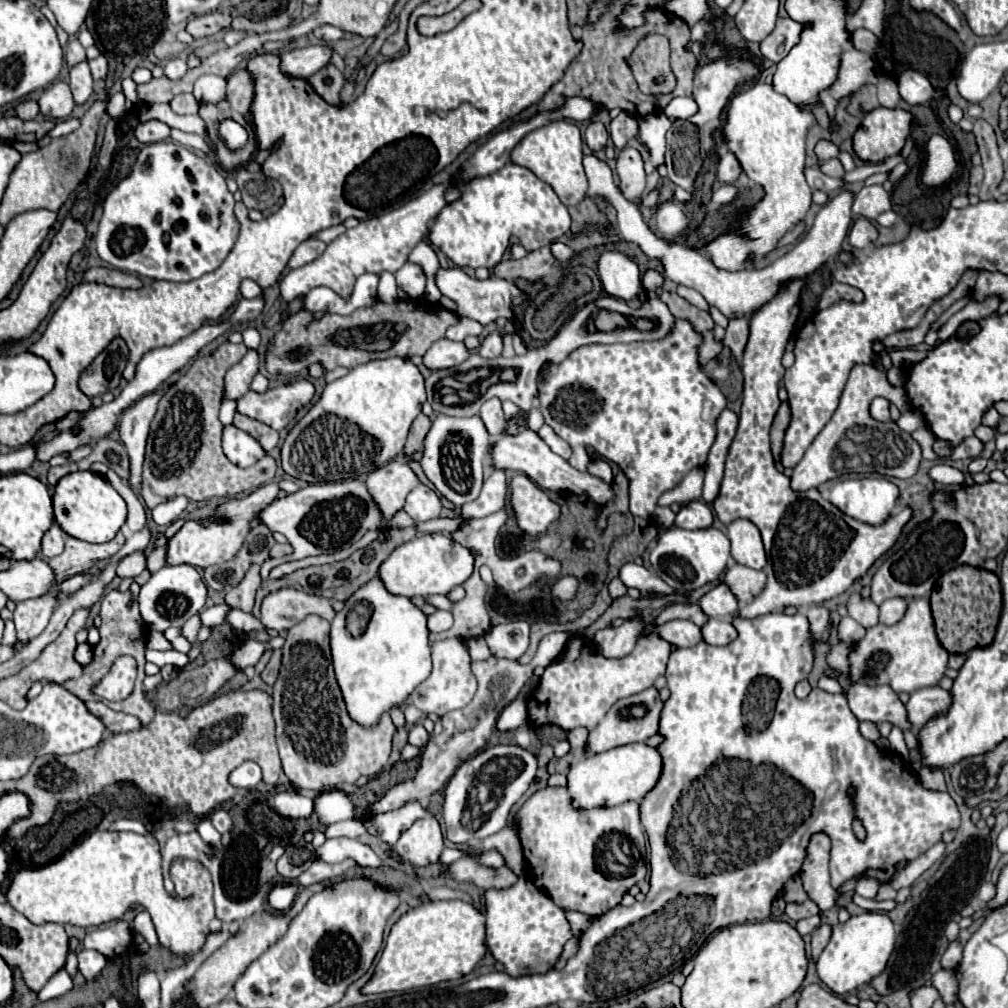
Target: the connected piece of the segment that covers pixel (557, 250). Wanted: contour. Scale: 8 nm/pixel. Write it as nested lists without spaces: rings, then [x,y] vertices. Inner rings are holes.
[[[552,242],[550,244],[550,250],[552,250],[552,256],[558,262],[568,262],[574,256],[574,250],[566,242]]]

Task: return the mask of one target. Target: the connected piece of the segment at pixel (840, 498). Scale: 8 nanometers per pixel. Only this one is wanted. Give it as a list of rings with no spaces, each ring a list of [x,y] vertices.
[[[870,474],[842,480],[830,490],[830,502],[844,514],[878,526],[882,524],[898,498],[898,488],[886,477]]]

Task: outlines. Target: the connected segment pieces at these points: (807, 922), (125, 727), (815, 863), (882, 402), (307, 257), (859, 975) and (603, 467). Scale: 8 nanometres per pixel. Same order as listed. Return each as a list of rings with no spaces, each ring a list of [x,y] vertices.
[[[810,916],[810,918],[802,918],[796,922],[796,930],[804,936],[804,934],[812,934],[816,928],[820,926],[820,916]]]
[[[86,702],[86,708],[90,714],[94,714],[96,718],[102,720],[104,728],[112,734],[122,734],[122,732],[132,732],[138,730],[142,724],[138,722],[138,718],[134,718],[132,714],[122,714],[122,712],[114,712],[110,710],[104,702]]]
[[[814,834],[808,846],[806,862],[800,870],[800,878],[808,898],[816,902],[822,912],[830,910],[836,904],[836,890],[830,886],[828,876],[828,854],[830,838],[826,838],[826,834]]]
[[[874,398],[874,402],[872,402],[872,406],[870,406],[870,414],[872,414],[872,418],[874,420],[878,420],[878,422],[886,422],[886,420],[890,420],[890,400],[886,400],[886,398]]]
[[[308,238],[306,242],[302,242],[302,244],[294,250],[294,254],[292,254],[288,266],[290,266],[290,268],[300,268],[300,266],[304,266],[304,264],[316,260],[324,250],[326,250],[326,244],[324,244],[322,240],[318,240],[318,238]]]
[[[862,912],[858,916],[852,916],[848,922],[836,924],[832,928],[832,938],[816,962],[818,976],[830,990],[834,990],[840,996],[846,996],[858,986],[868,984],[886,968],[894,942],[896,942],[894,922],[890,920],[888,914]]]
[[[594,460],[594,462],[590,462],[590,464],[588,464],[588,472],[590,472],[592,476],[608,482],[608,484],[612,482],[612,470],[610,470],[608,462],[604,462],[604,460]]]

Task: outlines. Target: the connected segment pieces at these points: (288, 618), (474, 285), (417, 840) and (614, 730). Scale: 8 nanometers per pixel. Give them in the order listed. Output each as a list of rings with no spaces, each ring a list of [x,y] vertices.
[[[282,588],[268,594],[262,602],[262,622],[274,630],[288,630],[310,614],[318,614],[326,620],[336,616],[332,602],[322,596],[312,596],[296,588]]]
[[[440,268],[436,272],[436,284],[440,288],[440,292],[448,298],[452,298],[458,304],[458,316],[468,316],[478,320],[482,326],[496,322],[498,318],[512,318],[512,308],[520,306],[524,300],[524,294],[514,286],[514,282],[508,280],[500,280],[496,276],[490,276],[486,280],[478,280],[478,278],[470,278],[468,274],[464,274],[460,268]]]
[[[426,816],[416,820],[396,842],[394,850],[408,860],[410,864],[434,864],[444,848],[444,838],[440,824],[434,816]]]
[[[654,686],[632,694],[628,698],[618,700],[608,714],[602,718],[602,722],[590,732],[584,754],[598,754],[598,752],[606,752],[624,744],[632,744],[632,742],[646,742],[650,736],[654,736],[658,732],[658,722],[660,722],[660,712],[662,712],[664,702],[660,700],[660,694]]]

